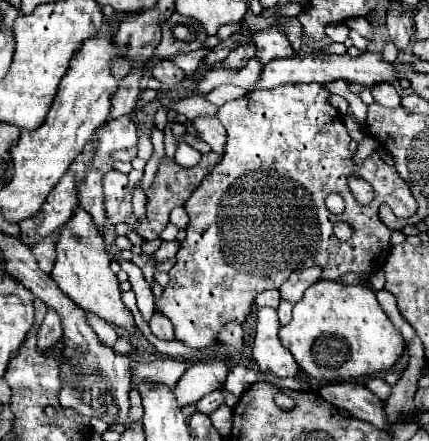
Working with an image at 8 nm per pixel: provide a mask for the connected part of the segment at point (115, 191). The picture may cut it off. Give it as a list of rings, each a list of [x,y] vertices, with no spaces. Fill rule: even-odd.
[[[111,170],[103,178],[103,190],[105,190],[105,212],[111,224],[125,222],[133,214],[133,202],[131,202],[131,190],[127,186],[127,176]]]

